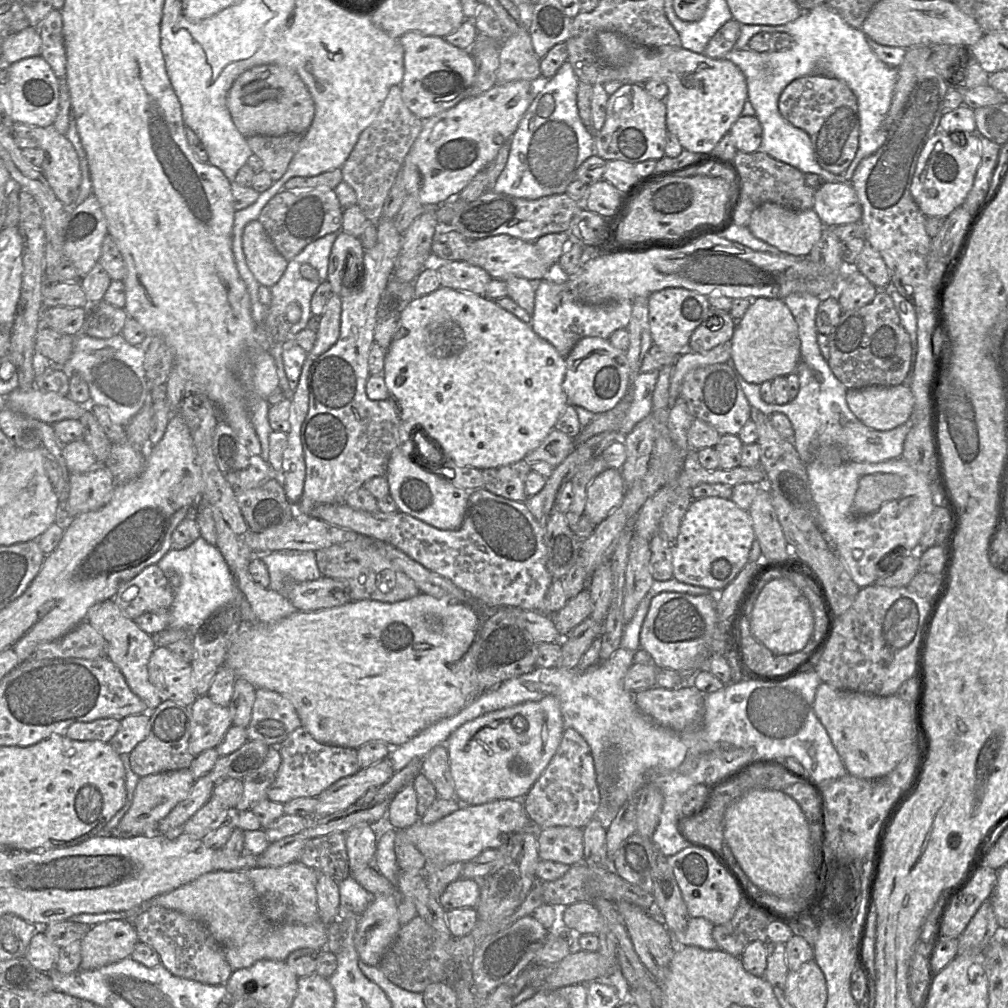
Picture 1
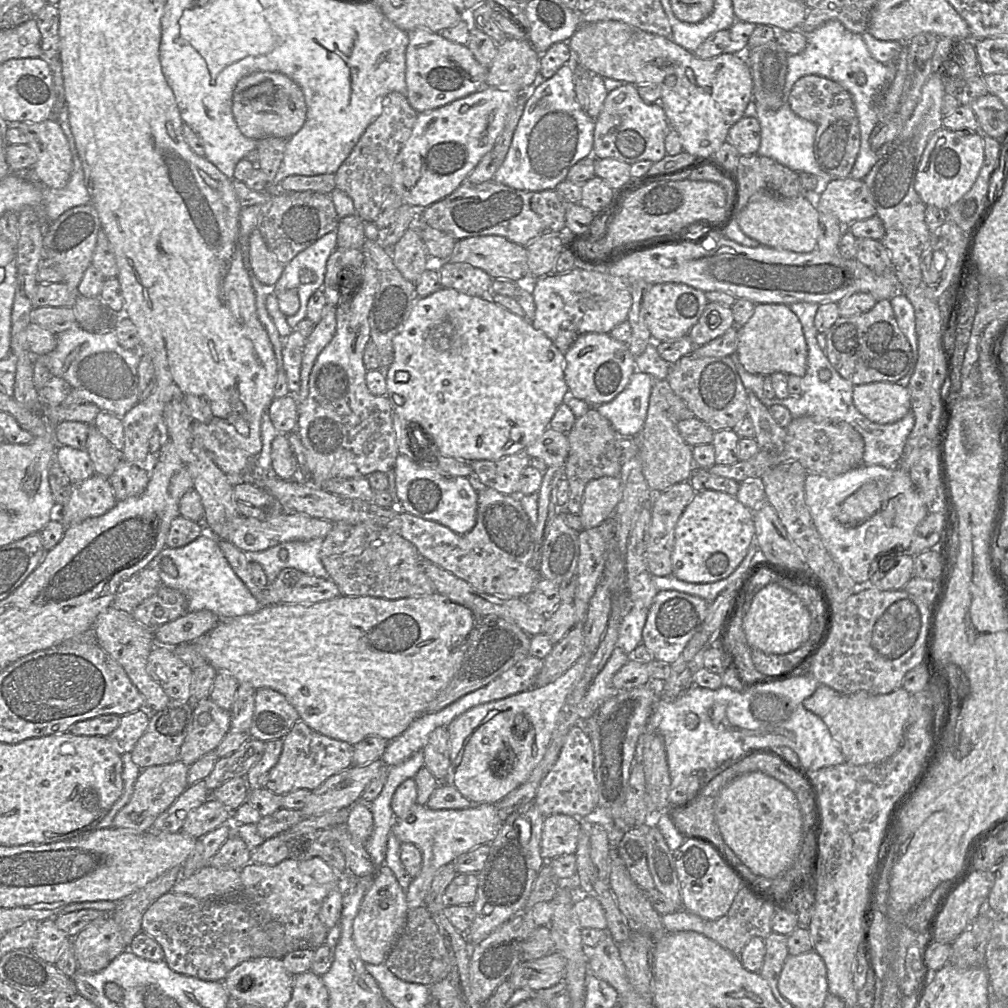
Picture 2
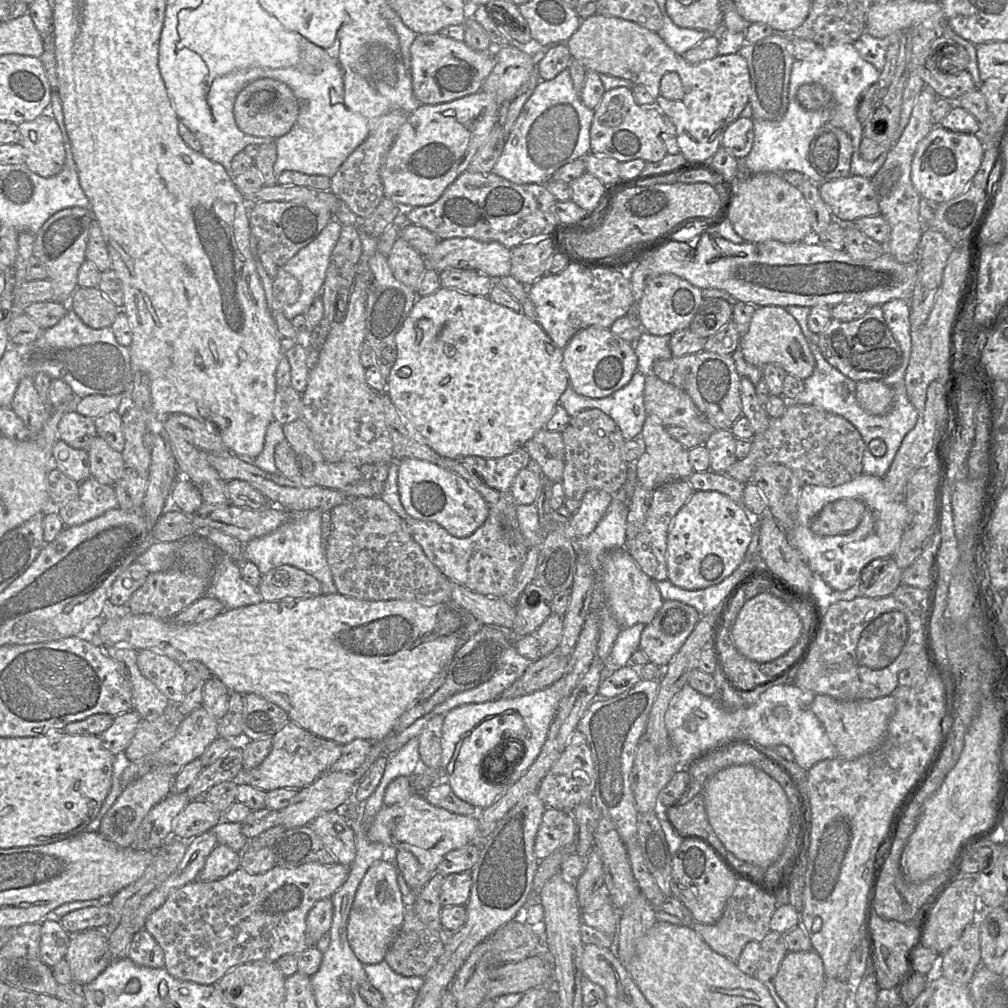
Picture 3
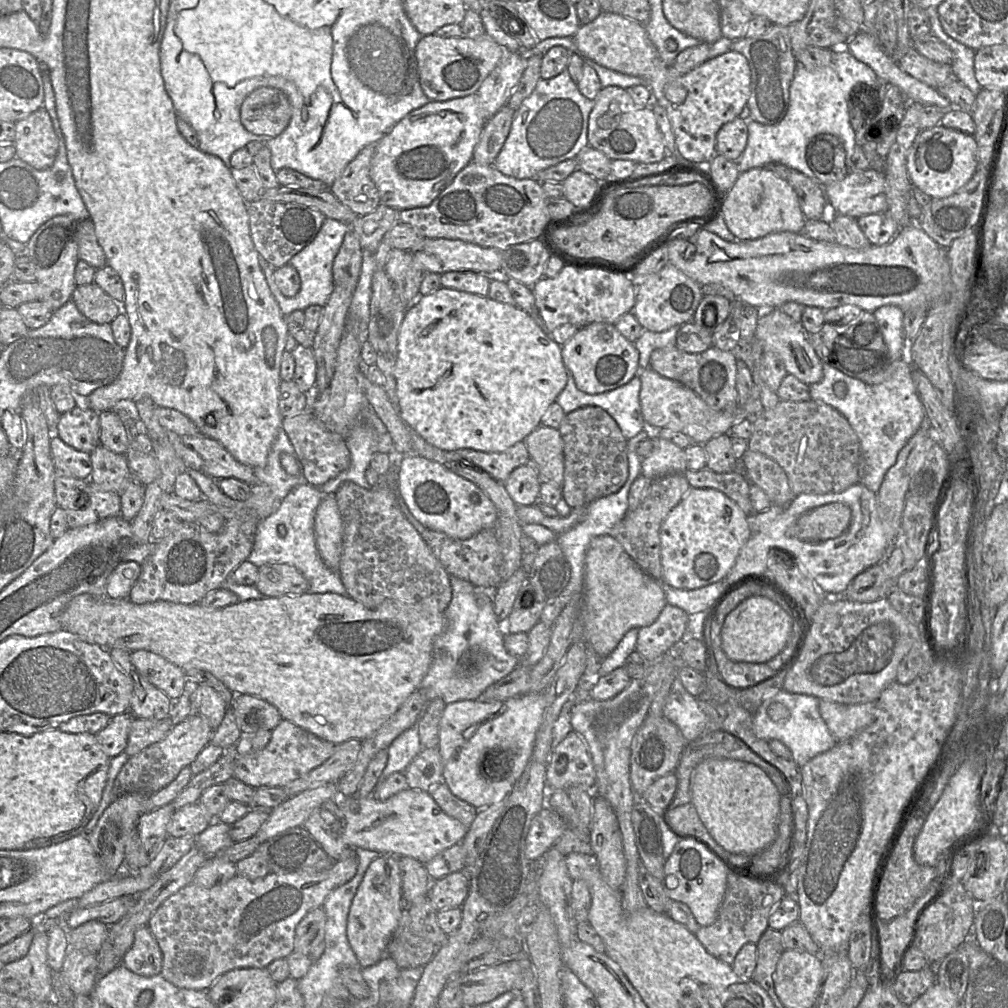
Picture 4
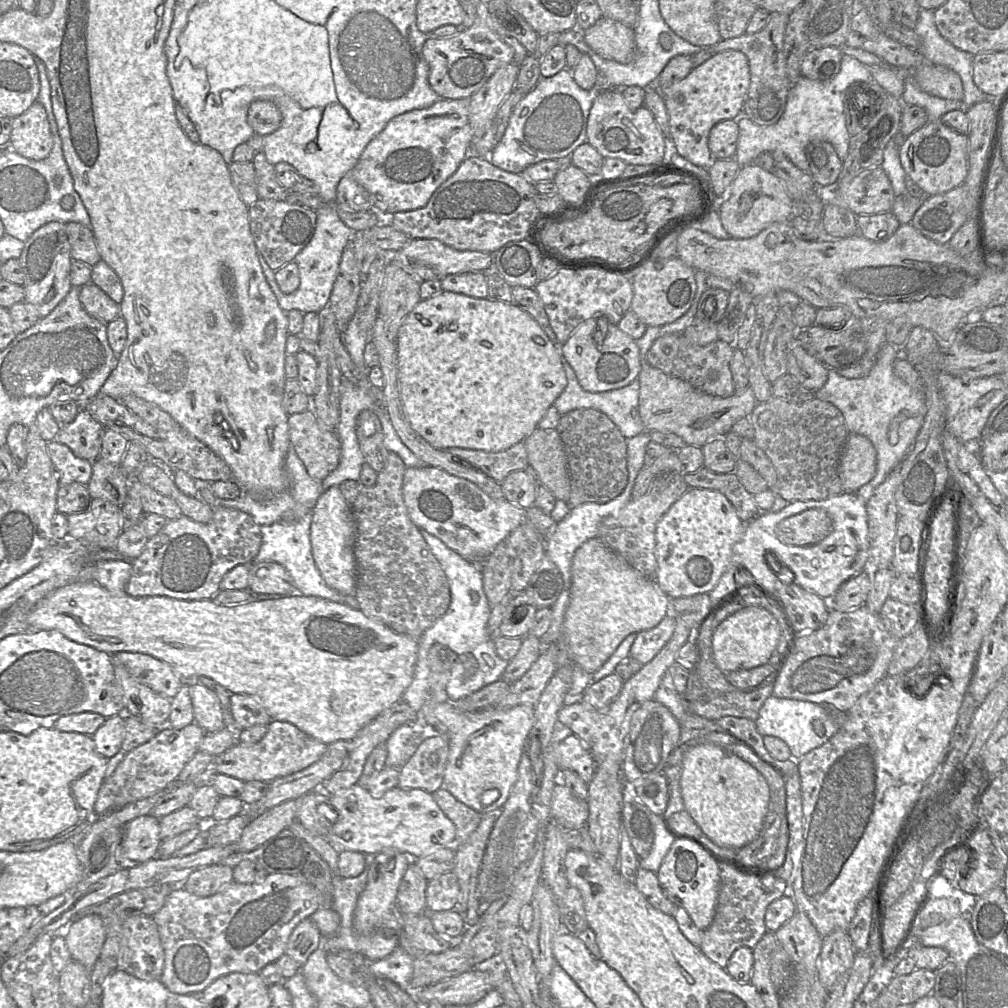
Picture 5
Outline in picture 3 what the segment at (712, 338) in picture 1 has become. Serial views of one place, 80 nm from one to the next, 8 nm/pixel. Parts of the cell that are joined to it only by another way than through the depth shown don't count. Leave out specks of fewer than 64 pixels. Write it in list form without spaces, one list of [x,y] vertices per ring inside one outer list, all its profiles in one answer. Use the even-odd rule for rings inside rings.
[[[705,298],[695,314],[689,328],[701,338],[716,334],[732,320],[732,305],[722,298]]]

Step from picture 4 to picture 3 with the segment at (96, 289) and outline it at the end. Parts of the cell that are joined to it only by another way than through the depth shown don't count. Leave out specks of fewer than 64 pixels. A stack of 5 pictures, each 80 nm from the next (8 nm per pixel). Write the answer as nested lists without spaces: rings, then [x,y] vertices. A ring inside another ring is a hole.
[[[77,287],[68,306],[90,328],[110,327],[119,313],[117,308],[98,287]]]

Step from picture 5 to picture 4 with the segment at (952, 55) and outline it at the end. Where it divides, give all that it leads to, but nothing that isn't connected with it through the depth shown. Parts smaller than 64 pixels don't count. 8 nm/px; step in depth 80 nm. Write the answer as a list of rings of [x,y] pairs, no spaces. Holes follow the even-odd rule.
[[[936,10],[928,11],[928,13],[931,33],[945,43],[953,53],[951,68],[954,74],[958,80],[977,96],[982,87],[978,83],[974,72],[974,57],[976,51],[951,38],[944,31]]]

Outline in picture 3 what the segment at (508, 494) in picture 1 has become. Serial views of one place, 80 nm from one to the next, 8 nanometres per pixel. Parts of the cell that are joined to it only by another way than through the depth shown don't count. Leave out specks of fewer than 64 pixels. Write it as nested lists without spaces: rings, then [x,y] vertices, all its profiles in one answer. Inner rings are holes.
[[[521,447],[500,458],[467,456],[453,460],[461,460],[463,465],[479,476],[487,486],[507,494],[518,472],[528,465],[530,455],[525,447]]]

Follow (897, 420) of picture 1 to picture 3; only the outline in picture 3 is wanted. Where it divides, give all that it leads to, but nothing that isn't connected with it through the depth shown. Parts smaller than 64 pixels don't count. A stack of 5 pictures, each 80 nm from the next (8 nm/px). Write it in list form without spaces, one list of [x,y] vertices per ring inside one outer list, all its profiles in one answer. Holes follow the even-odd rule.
[[[880,380],[857,382],[855,395],[862,409],[872,415],[887,413],[893,401],[892,386],[888,386]]]

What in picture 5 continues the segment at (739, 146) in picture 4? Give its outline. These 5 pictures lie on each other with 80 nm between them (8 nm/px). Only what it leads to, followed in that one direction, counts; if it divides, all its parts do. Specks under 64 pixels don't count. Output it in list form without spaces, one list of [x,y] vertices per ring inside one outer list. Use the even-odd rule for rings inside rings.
[[[724,120],[715,124],[708,136],[708,147],[714,159],[734,158],[739,137],[736,120]]]

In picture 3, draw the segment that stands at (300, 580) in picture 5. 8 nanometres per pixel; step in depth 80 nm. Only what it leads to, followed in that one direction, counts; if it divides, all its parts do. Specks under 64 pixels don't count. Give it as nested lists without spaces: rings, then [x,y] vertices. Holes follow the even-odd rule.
[[[313,509],[290,513],[289,519],[277,530],[254,538],[243,547],[244,560],[254,563],[261,575],[281,565],[294,566],[316,578],[321,583],[324,595],[336,594],[337,588],[324,549],[322,512]]]

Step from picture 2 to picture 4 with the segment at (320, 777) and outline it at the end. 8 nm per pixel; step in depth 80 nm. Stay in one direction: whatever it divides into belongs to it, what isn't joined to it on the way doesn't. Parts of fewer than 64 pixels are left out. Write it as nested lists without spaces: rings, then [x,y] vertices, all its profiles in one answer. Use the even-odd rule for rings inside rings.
[[[282,719],[271,731],[271,739],[261,751],[237,756],[233,777],[255,789],[260,786],[284,787],[323,764],[334,753],[335,746],[293,722]]]

